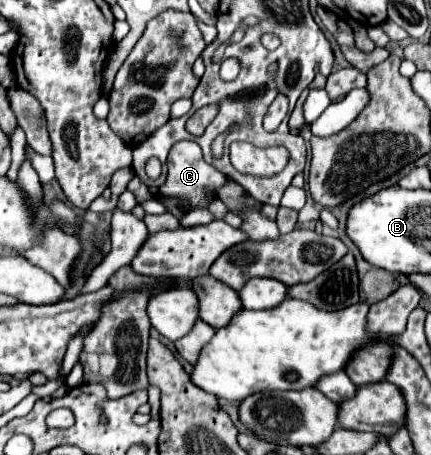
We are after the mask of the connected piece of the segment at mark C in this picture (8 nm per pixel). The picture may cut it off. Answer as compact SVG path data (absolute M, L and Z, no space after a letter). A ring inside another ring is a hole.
M180 141L170 149L168 155L168 177L160 187L160 193L166 197L182 197L192 203L192 207L206 207L210 199L216 197L216 187L226 183L226 175L216 171L202 159L202 149L194 141Z

